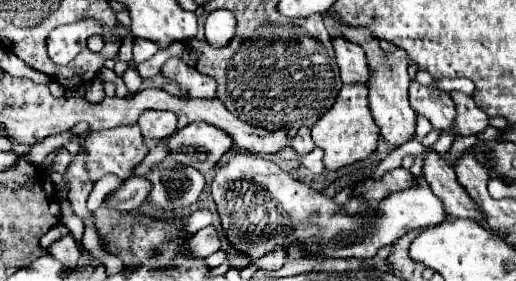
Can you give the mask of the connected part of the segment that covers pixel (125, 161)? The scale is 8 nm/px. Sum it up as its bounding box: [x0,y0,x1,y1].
[87,126,145,182]

